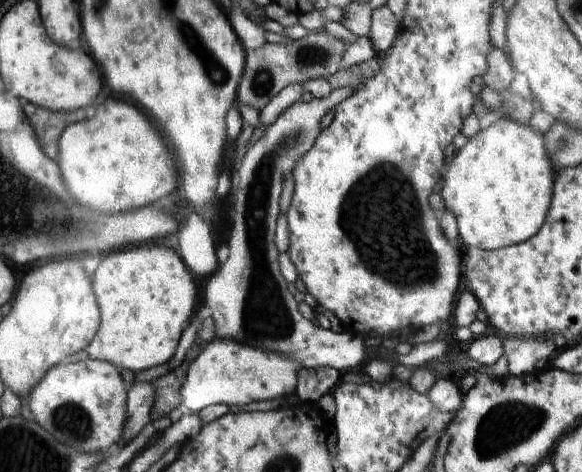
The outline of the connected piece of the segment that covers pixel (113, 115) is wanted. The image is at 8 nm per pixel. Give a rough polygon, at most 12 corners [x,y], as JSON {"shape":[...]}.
{"shape":[[111,99],[64,130],[57,163],[108,214],[177,189],[163,137]]}

